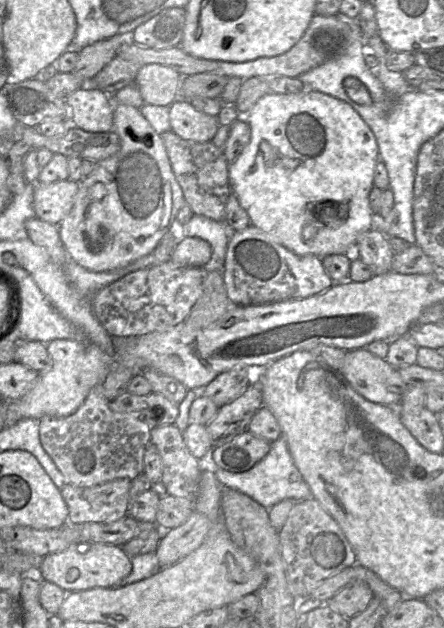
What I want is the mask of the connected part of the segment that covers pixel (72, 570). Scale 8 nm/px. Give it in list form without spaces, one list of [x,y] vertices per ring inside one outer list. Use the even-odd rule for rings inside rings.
[[[85,542],[70,546],[64,551],[55,552],[39,560],[37,576],[42,581],[50,581],[66,592],[81,591],[96,587],[111,588],[122,585],[122,581],[131,573],[130,556],[118,545],[101,542]]]

